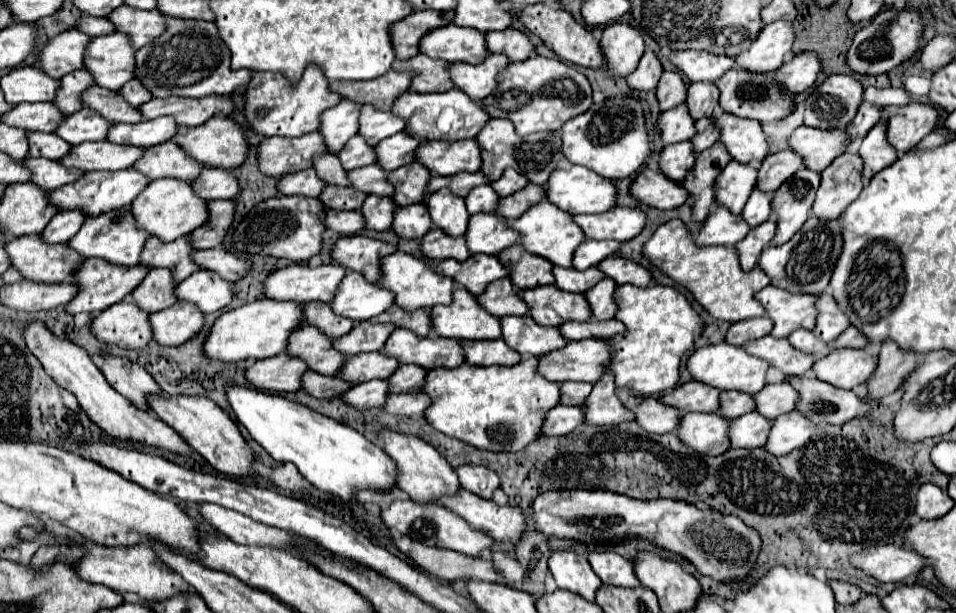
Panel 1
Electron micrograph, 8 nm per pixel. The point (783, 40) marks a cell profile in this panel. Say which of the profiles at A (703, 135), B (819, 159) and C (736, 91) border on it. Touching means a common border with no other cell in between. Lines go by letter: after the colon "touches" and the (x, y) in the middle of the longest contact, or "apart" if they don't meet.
A: apart
B: apart
C: touches (753, 71)

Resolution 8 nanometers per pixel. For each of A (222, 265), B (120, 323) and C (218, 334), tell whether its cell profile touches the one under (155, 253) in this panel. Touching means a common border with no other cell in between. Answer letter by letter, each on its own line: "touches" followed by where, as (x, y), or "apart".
A: touches (194, 259)
B: apart
C: apart

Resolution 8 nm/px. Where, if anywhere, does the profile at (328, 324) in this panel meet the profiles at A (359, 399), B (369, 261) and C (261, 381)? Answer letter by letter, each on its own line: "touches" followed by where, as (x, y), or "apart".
A: apart
B: apart
C: apart

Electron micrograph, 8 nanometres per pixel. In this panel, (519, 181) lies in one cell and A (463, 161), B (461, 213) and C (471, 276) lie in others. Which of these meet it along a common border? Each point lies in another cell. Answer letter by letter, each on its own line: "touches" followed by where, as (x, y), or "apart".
A: apart
B: apart
C: apart

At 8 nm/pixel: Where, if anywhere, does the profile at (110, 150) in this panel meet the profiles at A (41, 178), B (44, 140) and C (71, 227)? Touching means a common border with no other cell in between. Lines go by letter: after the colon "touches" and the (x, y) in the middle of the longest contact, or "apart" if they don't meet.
A: touches (70, 166)
B: touches (66, 154)
C: apart

